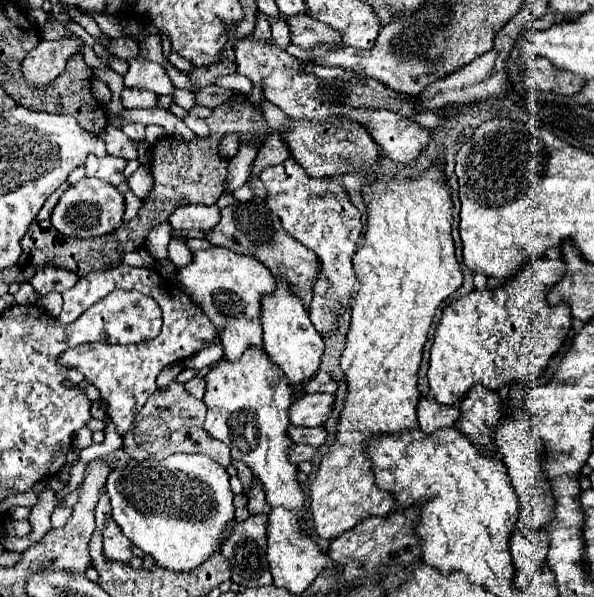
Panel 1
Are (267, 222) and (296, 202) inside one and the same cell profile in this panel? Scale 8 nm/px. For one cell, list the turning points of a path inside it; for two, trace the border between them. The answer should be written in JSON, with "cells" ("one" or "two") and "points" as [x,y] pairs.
{"cells":"two","points":[[264,200],[265,205],[281,220],[285,231],[317,255],[320,272],[318,272],[316,279],[313,281],[312,288]]}

